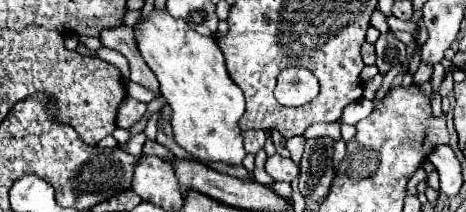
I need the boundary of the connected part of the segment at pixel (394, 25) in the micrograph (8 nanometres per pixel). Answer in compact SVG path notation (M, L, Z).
M387 17L387 25L389 25L389 31L409 31L411 35L415 35L419 31L419 27L411 21L399 21L397 17Z

